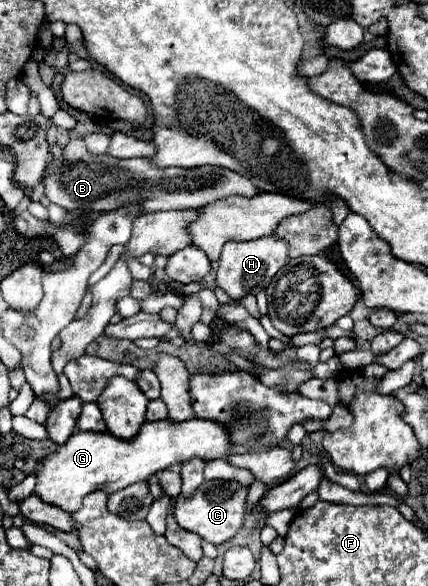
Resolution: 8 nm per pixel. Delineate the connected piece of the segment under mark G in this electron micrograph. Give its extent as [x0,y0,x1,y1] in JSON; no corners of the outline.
[34,419,232,513]

